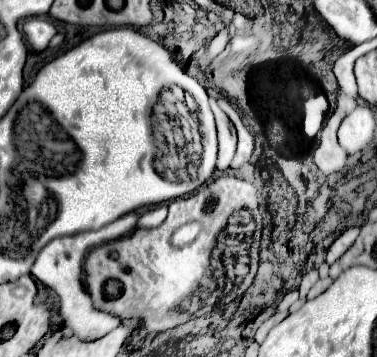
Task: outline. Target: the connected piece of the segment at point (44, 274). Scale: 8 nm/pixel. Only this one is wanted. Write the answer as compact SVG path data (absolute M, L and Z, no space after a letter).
M132 212L132 214L126 214L122 218L118 218L116 222L100 228L100 230L94 230L94 232L80 232L80 234L74 234L74 236L62 236L62 238L54 238L52 242L48 242L34 266L32 266L32 276L36 280L40 280L42 284L46 284L48 288L52 288L58 296L60 296L60 316L64 318L64 324L80 338L80 340L96 340L100 336L104 336L106 332L114 330L116 326L120 326L120 318L112 316L112 314L106 314L106 312L98 312L92 302L90 302L90 296L88 292L84 290L84 284L82 284L82 264L84 264L84 258L88 254L88 250L92 250L94 246L100 246L104 242L110 242L110 240L116 240L116 238L122 238L126 236L128 232L132 232L136 228L140 220L140 214L138 212Z

